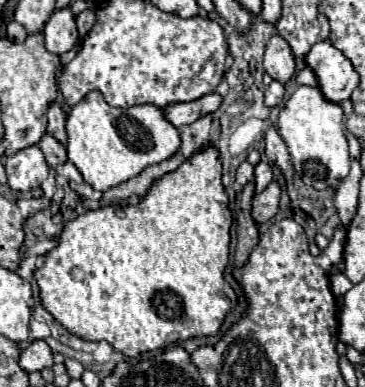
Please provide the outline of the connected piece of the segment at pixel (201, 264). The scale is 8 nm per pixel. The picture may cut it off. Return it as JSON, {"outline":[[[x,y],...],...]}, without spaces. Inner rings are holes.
{"outline":[[[213,145],[203,147],[199,153],[191,155],[189,159],[183,161],[183,165],[179,165],[179,169],[165,173],[161,179],[155,179],[151,189],[147,191],[147,195],[137,205],[125,205],[125,207],[109,205],[109,207],[101,207],[95,211],[87,211],[87,213],[67,221],[61,235],[55,237],[57,245],[51,251],[47,251],[45,263],[39,269],[35,269],[35,279],[39,285],[43,309],[47,309],[55,317],[55,321],[61,323],[69,333],[73,333],[85,341],[107,341],[115,351],[123,353],[125,357],[135,357],[137,353],[153,351],[153,349],[165,347],[165,345],[167,347],[173,342],[176,344],[189,337],[217,333],[221,321],[225,319],[227,311],[233,307],[233,301],[235,301],[235,291],[223,279],[223,269],[227,267],[227,261],[229,261],[229,227],[231,227],[229,197],[221,183],[221,157]]]}

